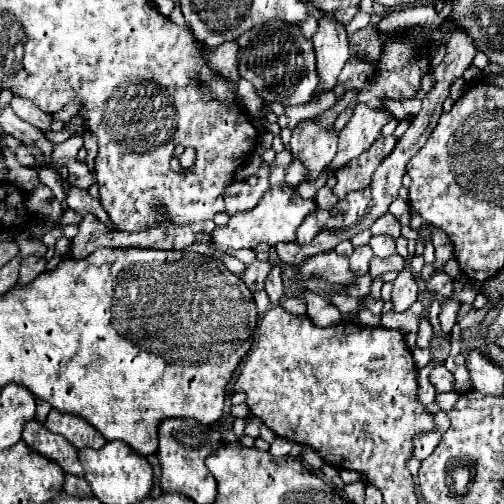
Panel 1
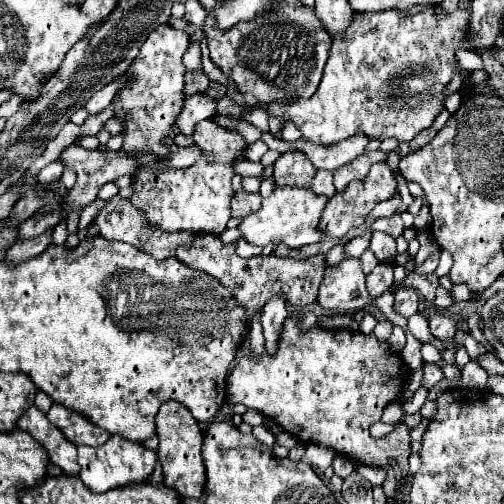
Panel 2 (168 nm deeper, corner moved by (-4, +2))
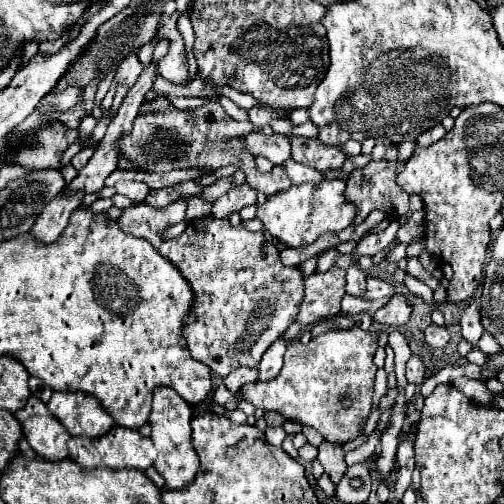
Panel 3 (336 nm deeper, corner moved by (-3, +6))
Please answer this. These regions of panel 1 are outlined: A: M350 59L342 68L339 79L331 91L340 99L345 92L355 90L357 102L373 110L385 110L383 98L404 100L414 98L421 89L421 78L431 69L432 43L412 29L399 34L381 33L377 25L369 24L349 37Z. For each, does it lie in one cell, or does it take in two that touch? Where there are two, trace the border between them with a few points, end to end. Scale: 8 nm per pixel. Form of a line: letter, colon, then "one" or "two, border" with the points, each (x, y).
A: one

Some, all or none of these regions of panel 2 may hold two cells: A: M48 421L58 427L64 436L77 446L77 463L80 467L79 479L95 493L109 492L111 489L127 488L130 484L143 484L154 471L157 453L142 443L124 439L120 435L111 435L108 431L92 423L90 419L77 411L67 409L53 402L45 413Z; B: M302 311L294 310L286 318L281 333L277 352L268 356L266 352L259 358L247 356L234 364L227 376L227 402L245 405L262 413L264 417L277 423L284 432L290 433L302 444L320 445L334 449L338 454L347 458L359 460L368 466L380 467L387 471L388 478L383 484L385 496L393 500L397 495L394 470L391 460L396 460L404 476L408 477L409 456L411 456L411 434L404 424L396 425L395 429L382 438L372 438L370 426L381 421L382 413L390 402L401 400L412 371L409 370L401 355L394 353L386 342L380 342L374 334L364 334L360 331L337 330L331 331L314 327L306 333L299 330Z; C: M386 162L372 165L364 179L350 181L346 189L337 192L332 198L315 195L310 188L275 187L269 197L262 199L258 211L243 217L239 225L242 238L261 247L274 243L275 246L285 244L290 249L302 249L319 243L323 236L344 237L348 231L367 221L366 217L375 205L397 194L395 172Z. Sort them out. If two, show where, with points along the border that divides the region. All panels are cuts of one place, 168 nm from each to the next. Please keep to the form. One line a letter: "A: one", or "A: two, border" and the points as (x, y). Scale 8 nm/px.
A: two, border (111, 435), (98, 446), (86, 444), (77, 446)
B: one
C: two, border (329, 198), (319, 220), (319, 228), (323, 235)

